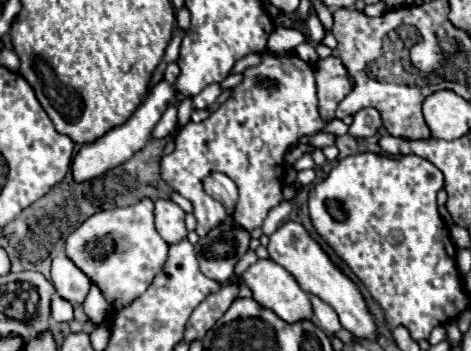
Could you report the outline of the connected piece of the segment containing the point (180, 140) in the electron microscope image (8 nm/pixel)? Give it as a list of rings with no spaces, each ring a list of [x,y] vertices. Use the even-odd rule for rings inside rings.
[[[264,51],[262,57],[260,65],[244,71],[244,81],[234,87],[234,95],[210,113],[208,119],[200,123],[188,121],[174,137],[174,151],[162,157],[162,179],[194,205],[198,237],[204,237],[208,229],[214,229],[224,221],[224,205],[202,189],[202,179],[206,175],[218,171],[236,183],[240,197],[232,221],[252,231],[262,227],[268,211],[284,199],[284,155],[290,145],[298,143],[300,137],[312,137],[326,127],[326,121],[318,111],[312,67],[296,55],[270,55]],[[260,77],[278,85],[260,85]]]

